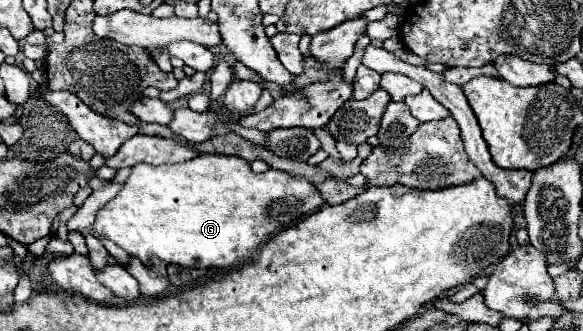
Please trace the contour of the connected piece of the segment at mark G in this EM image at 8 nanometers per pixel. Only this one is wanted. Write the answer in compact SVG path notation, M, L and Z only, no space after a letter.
M201 154L193 160L181 164L135 164L131 176L123 184L123 190L99 210L93 230L105 238L119 244L127 254L137 256L145 264L151 256L167 264L179 264L187 268L231 268L239 266L257 252L267 240L277 232L293 226L297 220L303 220L325 200L319 190L301 176L291 176L281 170L267 170L255 174L251 164L237 156L219 156L219 154Z

